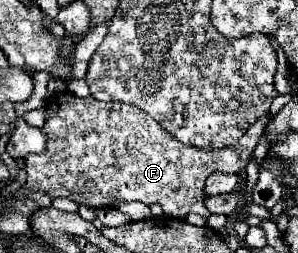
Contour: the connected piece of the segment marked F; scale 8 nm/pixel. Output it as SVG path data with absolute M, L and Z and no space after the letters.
M61 93L49 97L45 113L49 117L41 131L47 135L47 147L41 153L25 157L23 169L27 181L17 191L17 197L43 191L55 199L67 197L77 205L93 209L113 207L119 201L161 203L164 216L175 219L185 219L189 213L209 217L203 205L205 179L215 171L239 173L245 169L273 119L271 115L259 117L235 147L207 151L179 143L149 113L135 105L129 107L117 101L105 103L95 97L81 99L71 93Z

